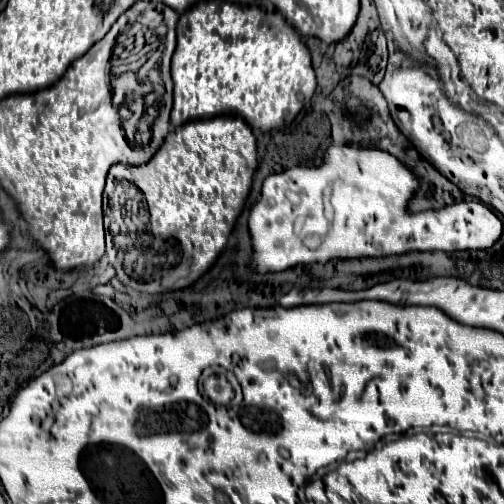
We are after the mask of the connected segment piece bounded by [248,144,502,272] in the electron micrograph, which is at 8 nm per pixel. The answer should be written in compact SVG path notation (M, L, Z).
M332 144L322 166L290 168L264 180L262 196L248 218L254 246L252 268L256 272L280 272L296 264L356 258L360 254L478 250L500 238L502 222L486 204L460 202L442 210L408 214L404 206L408 206L412 190L416 190L416 176L392 154Z

